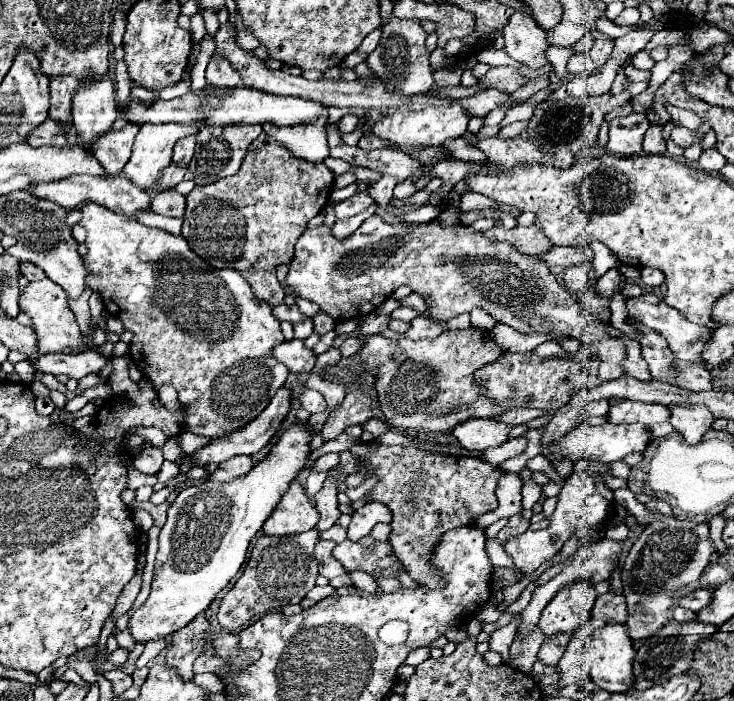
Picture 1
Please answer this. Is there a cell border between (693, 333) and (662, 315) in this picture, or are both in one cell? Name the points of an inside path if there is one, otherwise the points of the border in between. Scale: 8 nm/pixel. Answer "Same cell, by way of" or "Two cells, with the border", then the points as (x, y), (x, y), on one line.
Same cell, by way of (675, 330)

